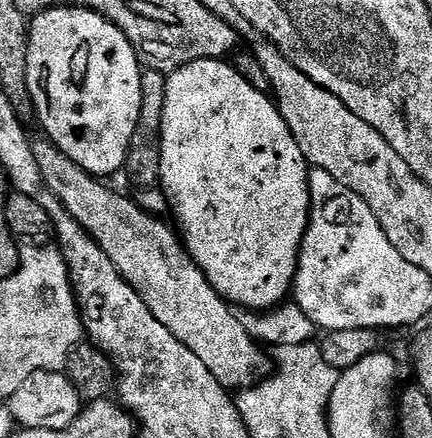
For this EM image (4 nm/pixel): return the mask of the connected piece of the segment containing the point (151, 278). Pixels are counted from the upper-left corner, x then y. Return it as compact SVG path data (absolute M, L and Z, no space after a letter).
M49 141L34 143L36 165L40 165L42 181L49 187L69 213L95 239L116 265L120 277L148 305L152 317L172 333L200 361L220 385L227 389L245 389L267 378L272 371L272 359L263 344L252 338L236 314L235 308L222 298L204 277L186 250L179 232L161 223L157 214L138 206L133 198L125 199L105 187L101 178L89 175L64 152Z

